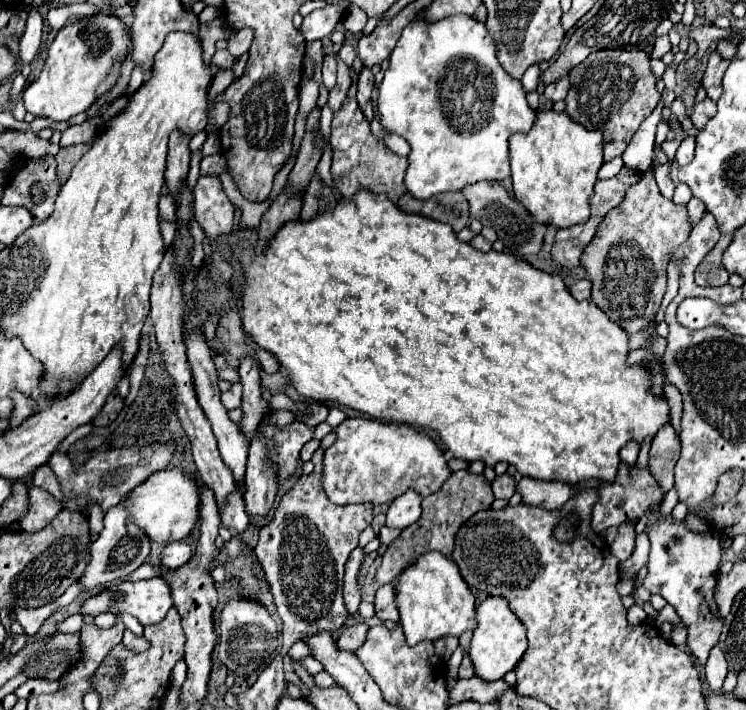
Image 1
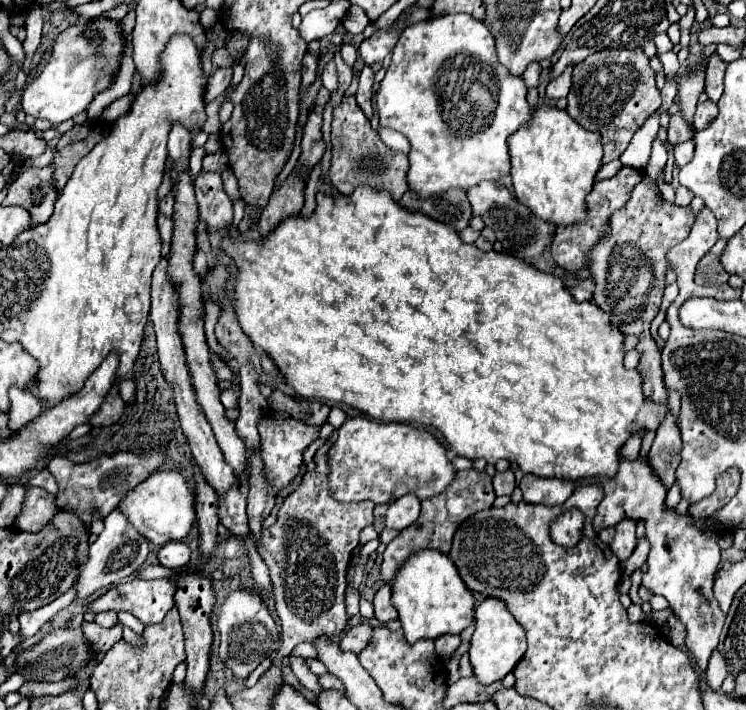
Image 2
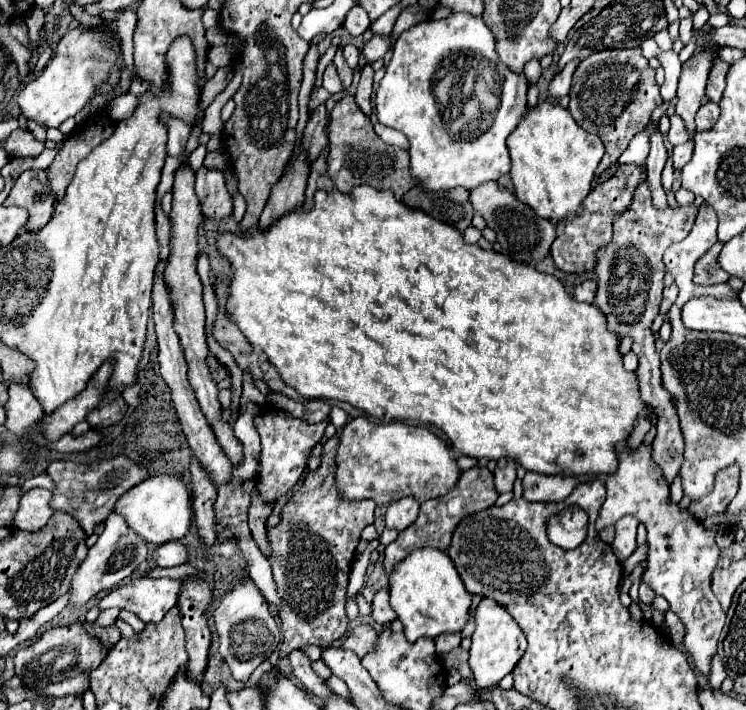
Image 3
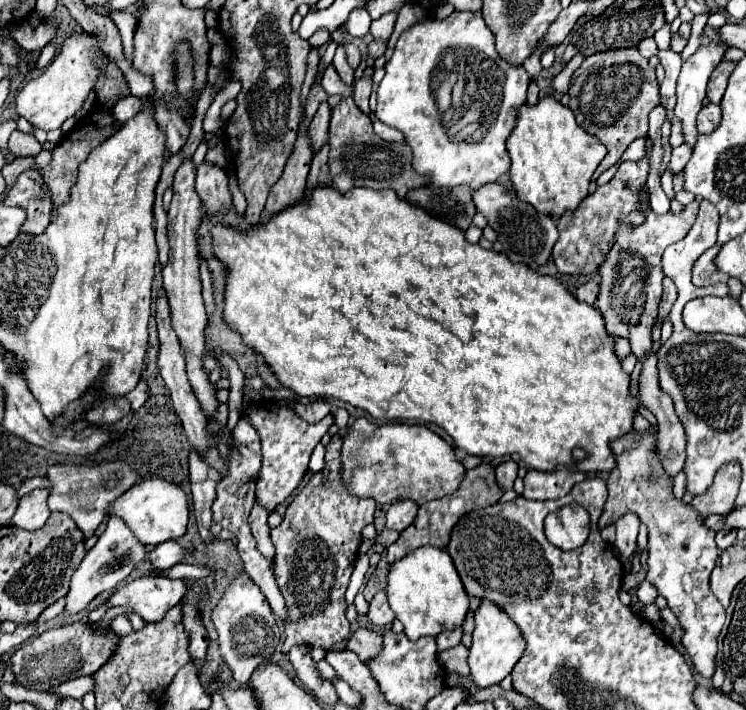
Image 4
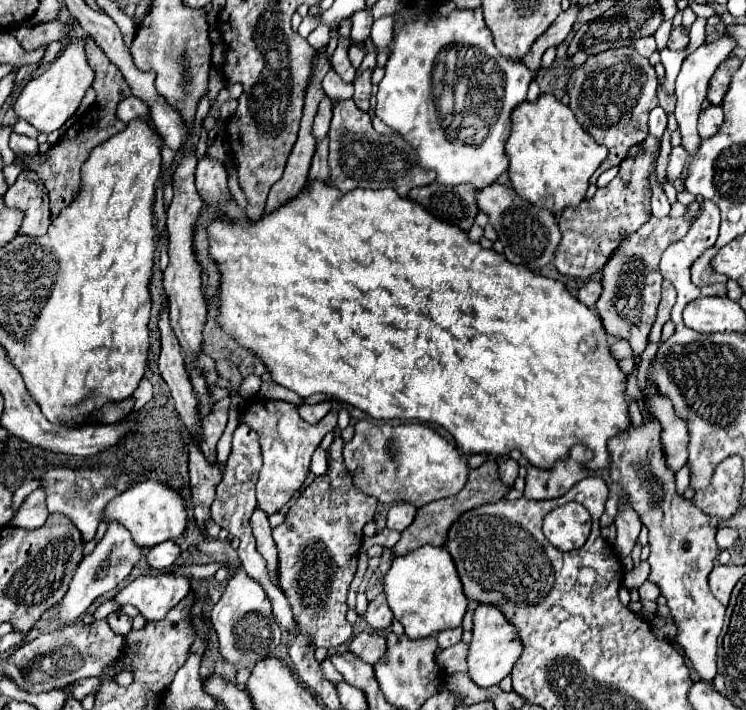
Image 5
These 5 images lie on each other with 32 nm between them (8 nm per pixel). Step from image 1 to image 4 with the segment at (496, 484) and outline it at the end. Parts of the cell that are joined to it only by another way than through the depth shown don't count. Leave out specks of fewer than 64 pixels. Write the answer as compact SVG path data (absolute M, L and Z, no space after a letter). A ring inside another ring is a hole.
M506 460L502 462L498 468L496 468L496 478L498 478L498 484L504 488L504 490L510 490L514 480L518 476L518 464L514 460Z

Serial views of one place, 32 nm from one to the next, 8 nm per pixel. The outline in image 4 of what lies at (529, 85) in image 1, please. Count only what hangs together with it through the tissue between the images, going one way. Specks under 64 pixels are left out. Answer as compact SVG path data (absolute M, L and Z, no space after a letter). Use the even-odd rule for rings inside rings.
M538 48L538 50L532 54L532 58L526 58L526 62L524 62L524 68L530 72L532 78L536 78L536 76L540 74L540 70L542 70L542 66L540 66L540 54L542 54L542 50Z

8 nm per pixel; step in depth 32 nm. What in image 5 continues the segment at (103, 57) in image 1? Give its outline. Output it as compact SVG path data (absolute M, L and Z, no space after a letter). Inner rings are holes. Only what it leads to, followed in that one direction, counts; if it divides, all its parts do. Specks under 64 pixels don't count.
M84 38L72 40L44 74L40 74L38 78L32 78L24 86L24 90L20 92L20 96L14 104L14 112L18 118L30 122L38 132L50 134L50 132L62 128L62 124L76 112L76 108L80 106L80 102L82 102L86 90L92 86L92 82L94 82L94 72L86 60Z

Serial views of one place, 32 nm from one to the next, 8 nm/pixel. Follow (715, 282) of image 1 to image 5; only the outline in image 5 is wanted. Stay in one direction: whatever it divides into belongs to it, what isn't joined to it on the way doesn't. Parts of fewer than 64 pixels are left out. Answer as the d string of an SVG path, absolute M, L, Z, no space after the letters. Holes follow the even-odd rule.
M710 248L710 250L704 252L704 256L700 256L700 258L692 264L690 272L692 272L692 282L694 282L696 286L706 286L706 284L714 284L714 282L722 282L722 284L728 282L726 276L716 274L716 272L712 270L712 266L710 266L710 260L714 258L716 252L718 252L716 248Z

